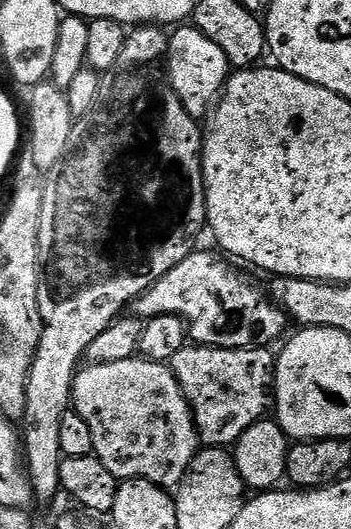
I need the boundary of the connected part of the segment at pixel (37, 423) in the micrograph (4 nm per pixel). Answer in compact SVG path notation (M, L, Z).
M143 25L134 28L126 36L123 51L115 67L111 67L101 77L101 86L97 98L88 113L74 124L69 136L69 150L61 158L61 162L48 174L49 182L43 185L41 198L43 211L39 219L39 247L41 248L41 282L39 283L39 315L43 315L43 335L39 347L35 351L35 359L31 363L31 371L25 388L25 416L19 425L19 437L23 442L23 465L27 470L29 485L33 488L34 498L40 501L53 501L57 493L62 492L59 479L59 467L62 463L59 435L63 424L63 415L71 412L73 399L73 380L77 378L77 371L82 364L87 347L95 343L98 335L103 335L107 327L113 324L118 317L126 312L127 306L132 303L143 291L147 291L171 267L175 267L189 253L194 252L197 236L207 225L205 216L205 176L201 170L203 156L203 133L198 118L193 117L185 110L183 103L177 98L177 93L169 83L167 76L166 57L169 51L170 34L164 28L155 25Z

